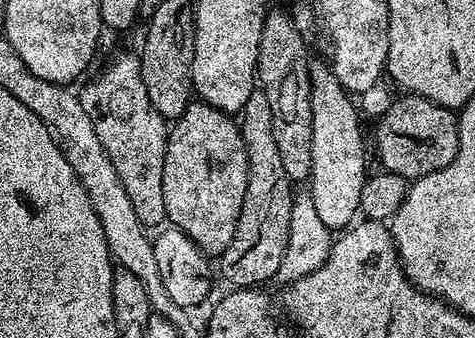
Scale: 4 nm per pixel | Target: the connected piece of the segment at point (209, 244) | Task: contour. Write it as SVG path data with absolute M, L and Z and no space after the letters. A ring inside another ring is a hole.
M192 104L186 110L188 113L176 120L165 195L170 224L176 225L204 258L219 259L239 226L247 164L238 124L215 105L198 104Z

